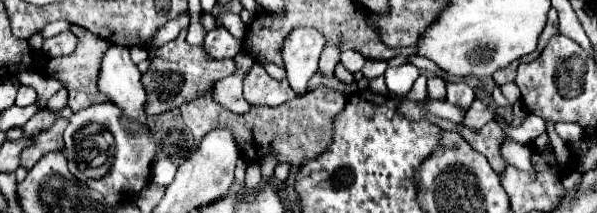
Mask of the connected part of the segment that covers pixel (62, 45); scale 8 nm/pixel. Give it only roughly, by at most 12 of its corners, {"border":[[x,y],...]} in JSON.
{"border":[[72,31],[44,39],[46,57],[70,55],[76,49]]}

